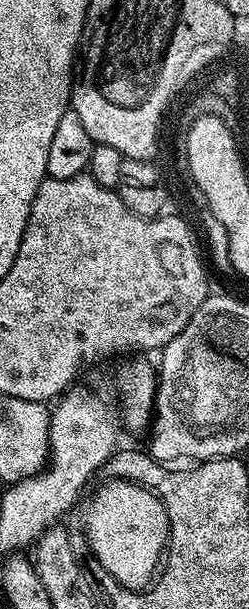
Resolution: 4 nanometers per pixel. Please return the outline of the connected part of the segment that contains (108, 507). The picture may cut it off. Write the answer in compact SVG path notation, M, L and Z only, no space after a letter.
M131 481L100 484L85 513L84 537L91 553L109 575L127 590L149 589L160 568L170 537L168 513L154 492Z

